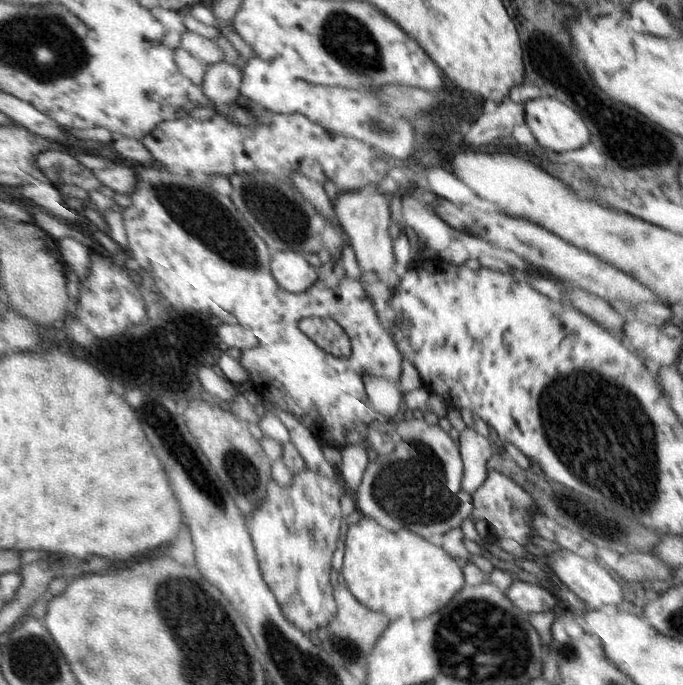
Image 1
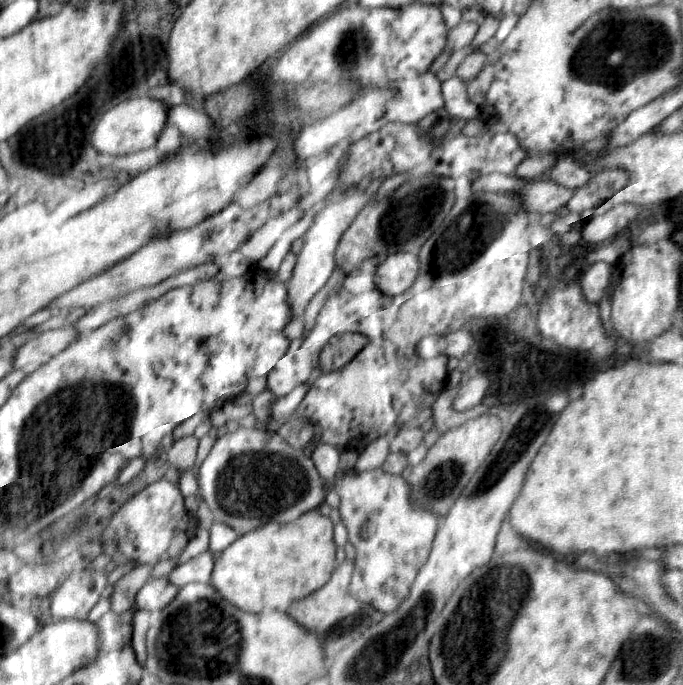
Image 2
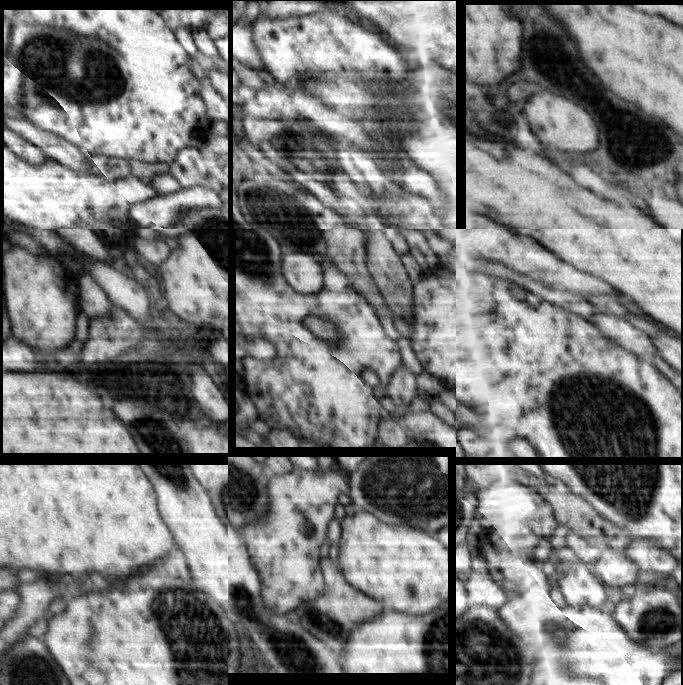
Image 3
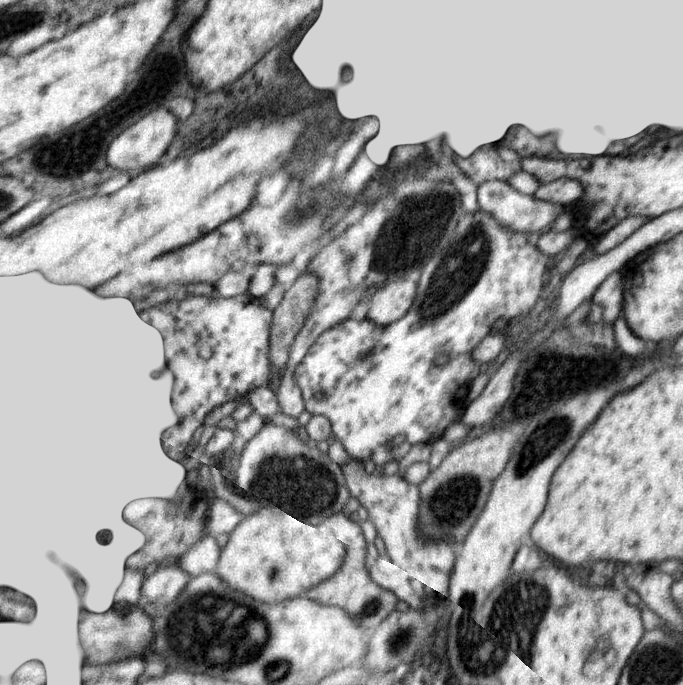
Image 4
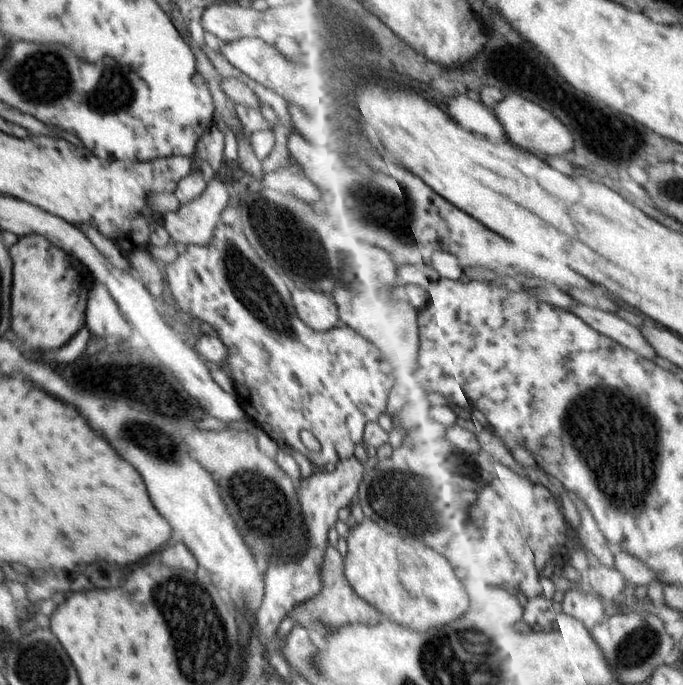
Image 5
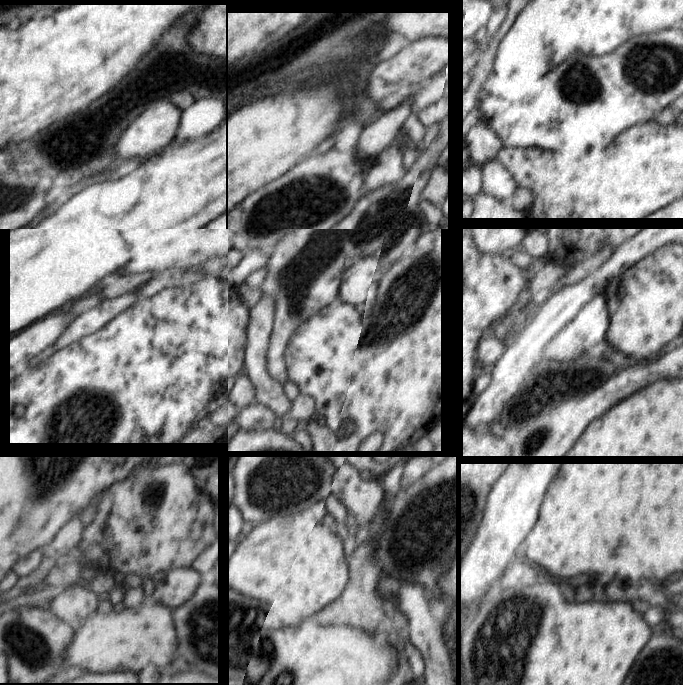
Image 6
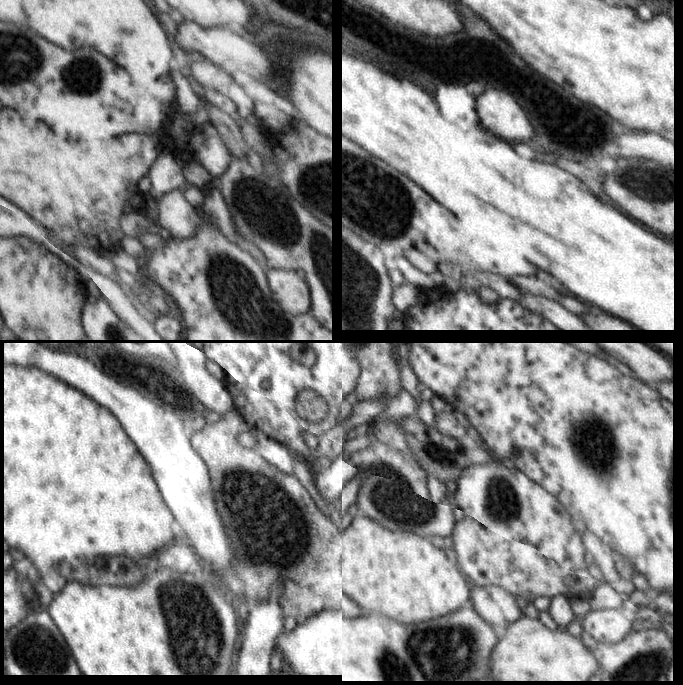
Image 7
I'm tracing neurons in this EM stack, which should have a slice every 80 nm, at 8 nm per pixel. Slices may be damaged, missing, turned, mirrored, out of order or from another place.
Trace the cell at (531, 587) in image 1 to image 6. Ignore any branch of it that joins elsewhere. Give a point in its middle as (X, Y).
(179, 585)

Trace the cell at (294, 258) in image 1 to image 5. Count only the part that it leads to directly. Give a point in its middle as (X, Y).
(316, 310)

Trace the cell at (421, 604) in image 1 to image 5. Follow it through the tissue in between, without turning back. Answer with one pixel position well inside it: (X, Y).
(411, 584)

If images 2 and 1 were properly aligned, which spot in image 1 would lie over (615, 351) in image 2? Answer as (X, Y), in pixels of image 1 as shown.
(70, 339)

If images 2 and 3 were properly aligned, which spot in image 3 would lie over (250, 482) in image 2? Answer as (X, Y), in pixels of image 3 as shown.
(422, 480)

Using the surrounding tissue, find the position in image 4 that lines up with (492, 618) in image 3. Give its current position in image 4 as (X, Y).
(191, 582)

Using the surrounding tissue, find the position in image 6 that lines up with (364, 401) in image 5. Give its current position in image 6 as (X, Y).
(311, 373)

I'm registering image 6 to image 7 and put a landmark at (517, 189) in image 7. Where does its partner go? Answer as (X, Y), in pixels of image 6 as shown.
(145, 202)

